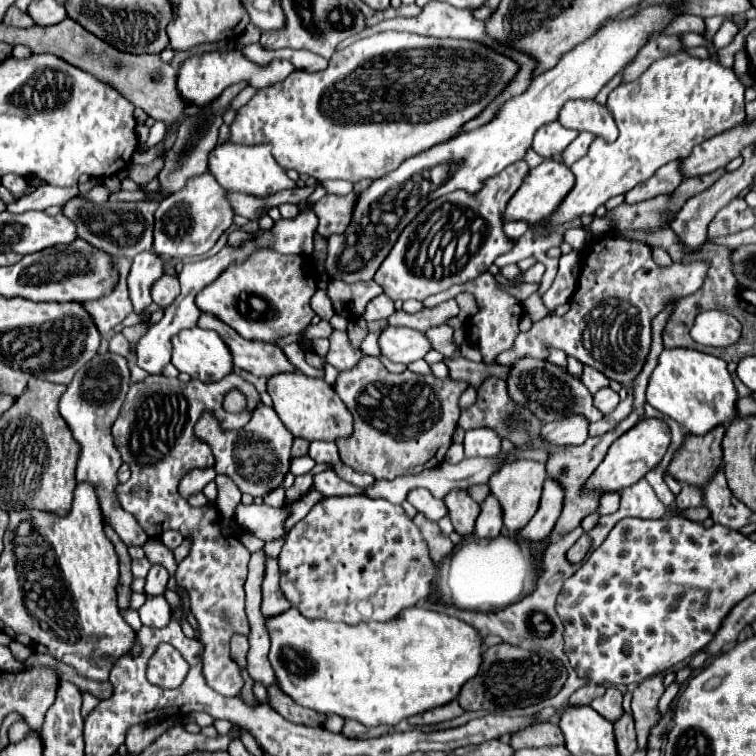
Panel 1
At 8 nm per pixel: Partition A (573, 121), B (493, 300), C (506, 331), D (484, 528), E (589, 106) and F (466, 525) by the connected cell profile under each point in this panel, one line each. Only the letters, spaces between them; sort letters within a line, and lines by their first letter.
A E
B C
D
F

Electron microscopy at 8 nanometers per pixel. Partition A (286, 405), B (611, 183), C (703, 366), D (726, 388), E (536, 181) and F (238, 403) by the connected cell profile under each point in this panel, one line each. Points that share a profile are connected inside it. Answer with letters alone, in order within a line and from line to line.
A
B
C D
E
F

